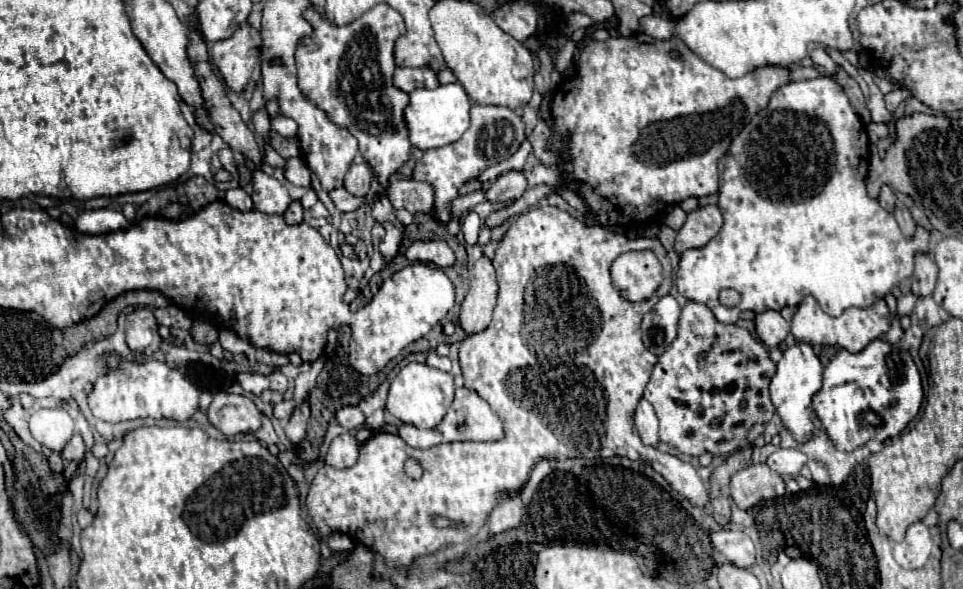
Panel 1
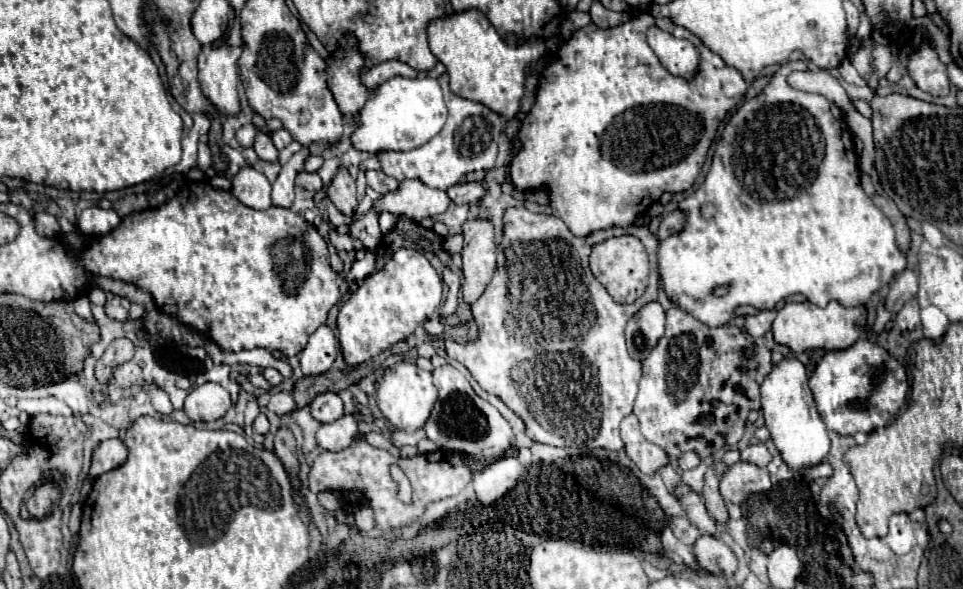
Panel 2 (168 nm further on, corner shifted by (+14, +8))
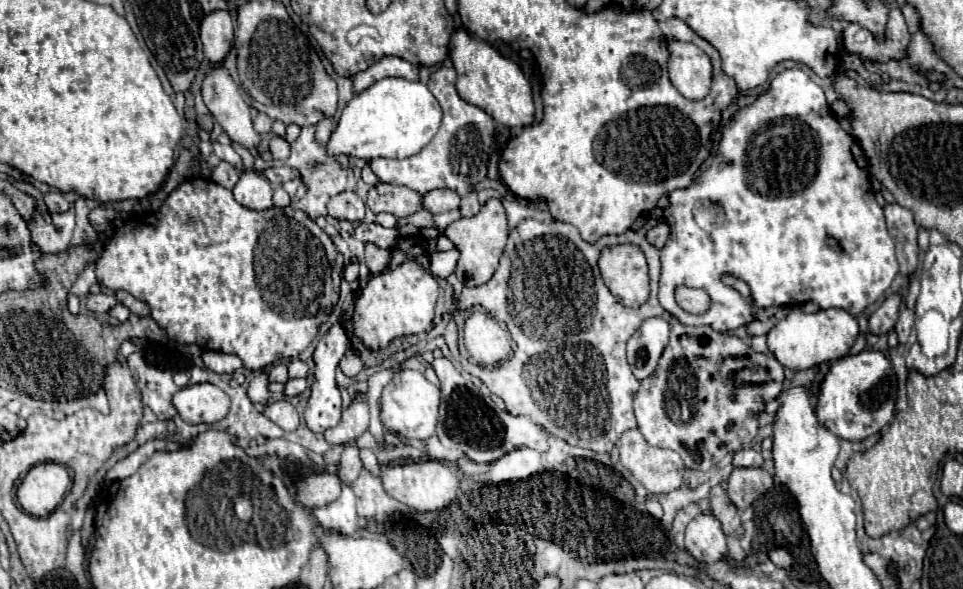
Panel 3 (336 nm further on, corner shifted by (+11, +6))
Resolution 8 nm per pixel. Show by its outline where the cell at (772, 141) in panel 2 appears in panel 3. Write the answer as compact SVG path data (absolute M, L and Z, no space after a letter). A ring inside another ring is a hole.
M788 69L788 71L778 73L772 79L770 89L766 93L762 93L752 105L742 107L740 111L736 111L732 115L732 119L726 123L726 127L722 131L722 139L720 139L720 145L718 145L717 155L708 169L706 169L706 173L702 173L694 181L694 185L690 185L686 189L676 189L676 191L670 193L670 205L664 209L664 221L670 227L670 237L668 237L666 245L662 247L662 275L660 275L658 299L660 299L660 305L670 315L674 315L680 323L684 323L684 325L710 325L714 331L726 333L726 329L734 331L740 325L748 325L750 321L754 321L756 319L754 309L760 309L760 307L782 307L782 305L786 305L786 307L800 307L800 305L804 305L808 301L816 303L820 309L844 309L844 311L848 311L850 315L856 317L858 313L862 313L868 305L872 305L874 301L878 301L886 293L886 289L890 287L892 279L898 273L898 261L896 261L896 255L894 255L894 239L890 237L890 233L886 229L884 211L876 203L876 197L872 193L866 155L860 149L860 145L856 143L856 139L852 135L848 135L840 127L838 117L830 111L830 107L826 103L824 91L802 69ZM826 235L832 235L838 243L844 243L842 251L834 251L832 247L828 247L826 245ZM724 273L732 273L732 275L736 275L736 277L740 277L740 279L744 279L748 283L750 297L752 297L754 305L748 303L736 289L732 289L728 285L722 285L720 277ZM674 285L686 285L686 287L700 287L700 289L704 289L710 295L710 299L712 299L710 309L706 313L702 313L702 315L688 315L674 301Z

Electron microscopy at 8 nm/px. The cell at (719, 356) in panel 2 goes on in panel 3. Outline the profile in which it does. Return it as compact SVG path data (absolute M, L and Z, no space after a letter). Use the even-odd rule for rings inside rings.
M680 321L672 323L670 343L664 349L656 371L640 383L634 413L638 429L652 447L676 451L686 467L698 471L710 471L728 453L738 451L750 443L758 433L756 417L764 411L766 403L776 399L784 389L784 367L772 357L756 353L750 345L734 335L724 335L712 327L690 327Z

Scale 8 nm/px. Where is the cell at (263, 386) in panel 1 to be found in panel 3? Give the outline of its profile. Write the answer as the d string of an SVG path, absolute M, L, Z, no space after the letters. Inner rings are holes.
M302 377L302 379L288 379L288 381L286 381L284 393L286 393L288 397L300 395L300 393L304 393L304 391L306 391L306 379L304 379L304 377Z

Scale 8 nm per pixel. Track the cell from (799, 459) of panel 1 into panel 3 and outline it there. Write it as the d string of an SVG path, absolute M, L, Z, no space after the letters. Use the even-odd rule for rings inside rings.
M740 449L732 457L734 467L762 467L762 463L764 463L762 455L754 449Z

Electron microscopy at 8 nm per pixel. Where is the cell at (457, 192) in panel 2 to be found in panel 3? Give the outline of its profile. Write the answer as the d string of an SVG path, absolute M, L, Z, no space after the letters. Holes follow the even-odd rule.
M448 189L428 191L422 195L422 201L420 201L420 207L430 213L444 213L450 209L458 209L458 205L460 205L460 197Z

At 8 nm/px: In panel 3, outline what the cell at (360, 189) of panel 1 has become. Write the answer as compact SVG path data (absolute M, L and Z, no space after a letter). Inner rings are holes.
M342 191L340 195L332 197L328 201L328 215L334 219L346 219L346 221L362 221L364 219L364 203L354 191Z

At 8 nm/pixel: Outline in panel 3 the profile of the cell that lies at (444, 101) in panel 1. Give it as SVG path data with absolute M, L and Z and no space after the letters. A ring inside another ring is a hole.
M392 77L380 79L346 103L328 141L328 151L332 151L332 155L360 157L366 161L376 157L404 159L416 155L430 143L440 127L440 119L440 105L432 99L432 93L424 83Z

